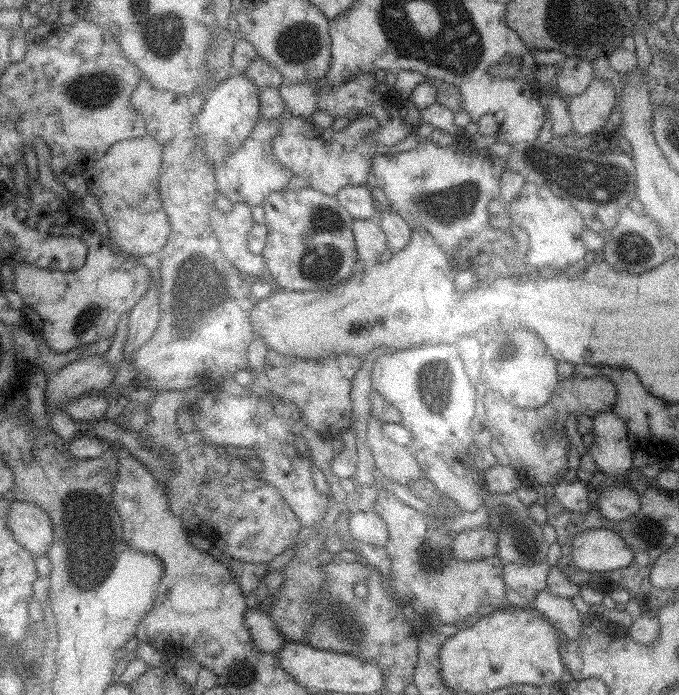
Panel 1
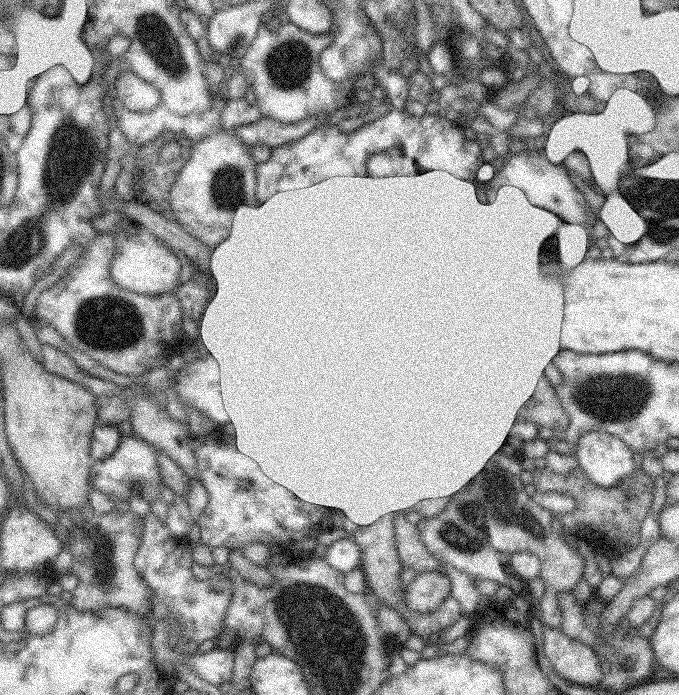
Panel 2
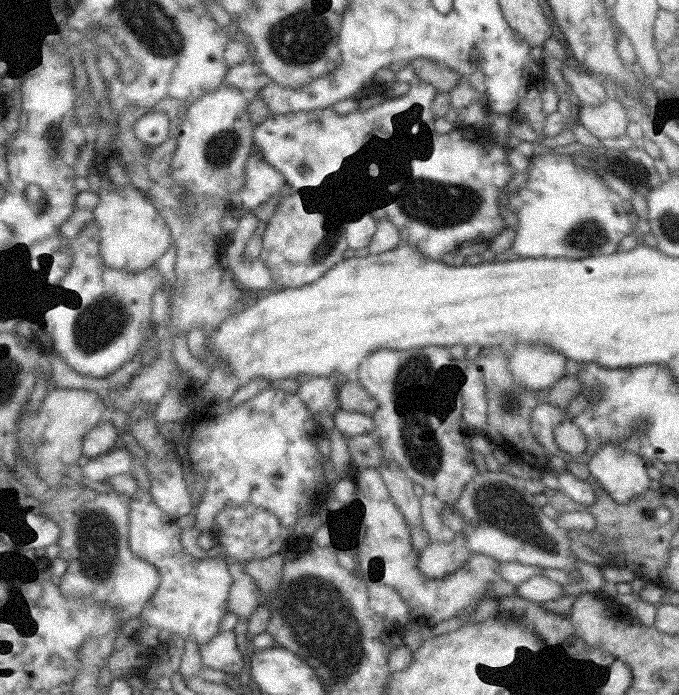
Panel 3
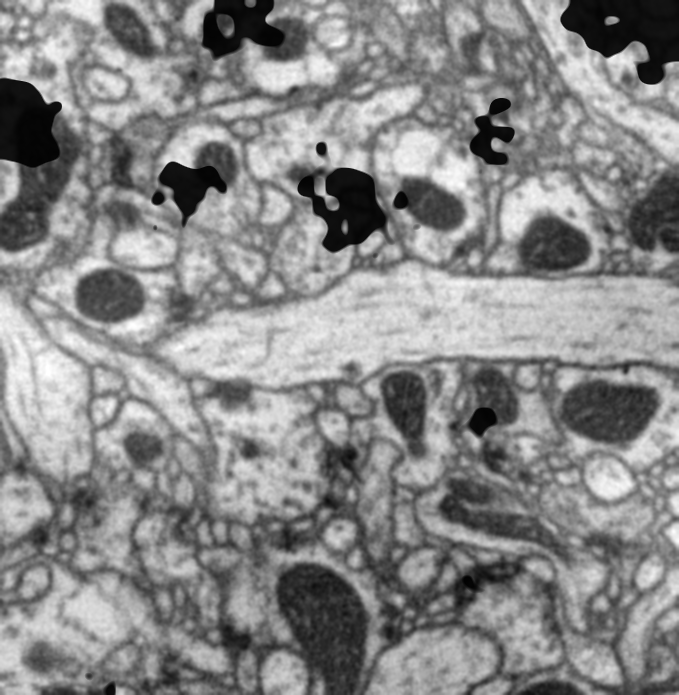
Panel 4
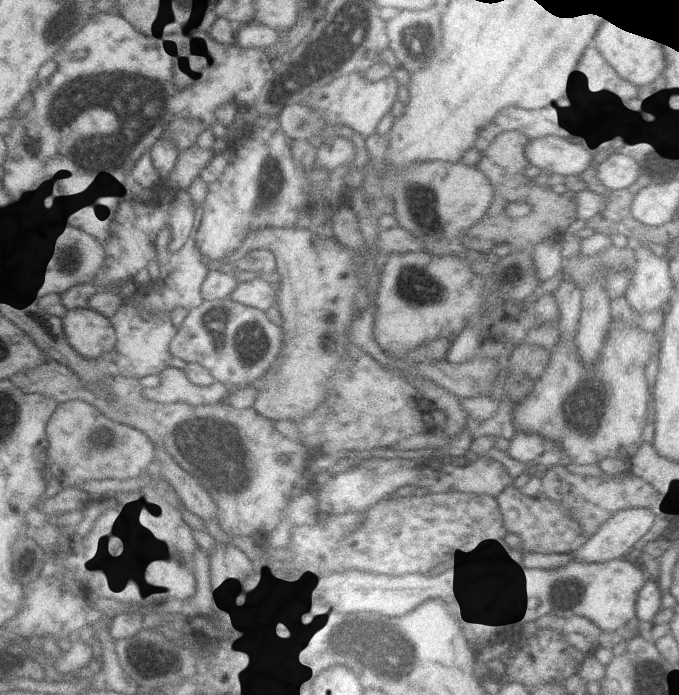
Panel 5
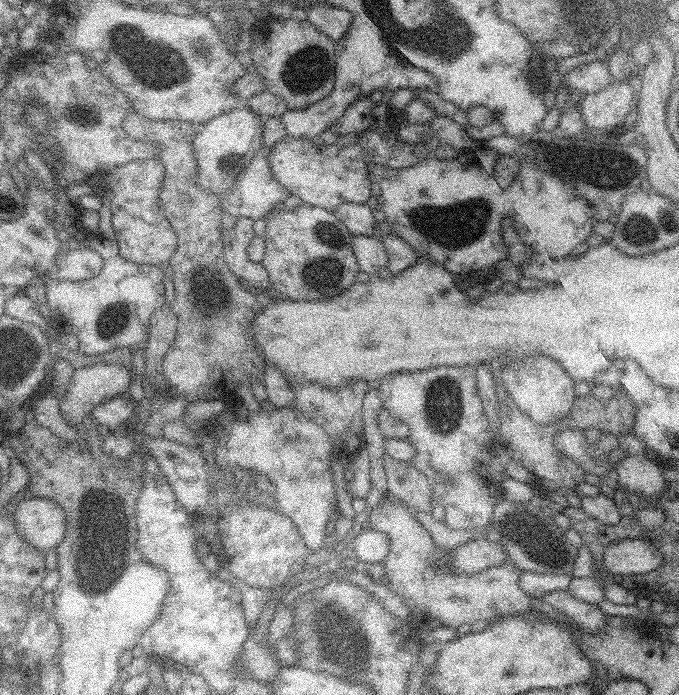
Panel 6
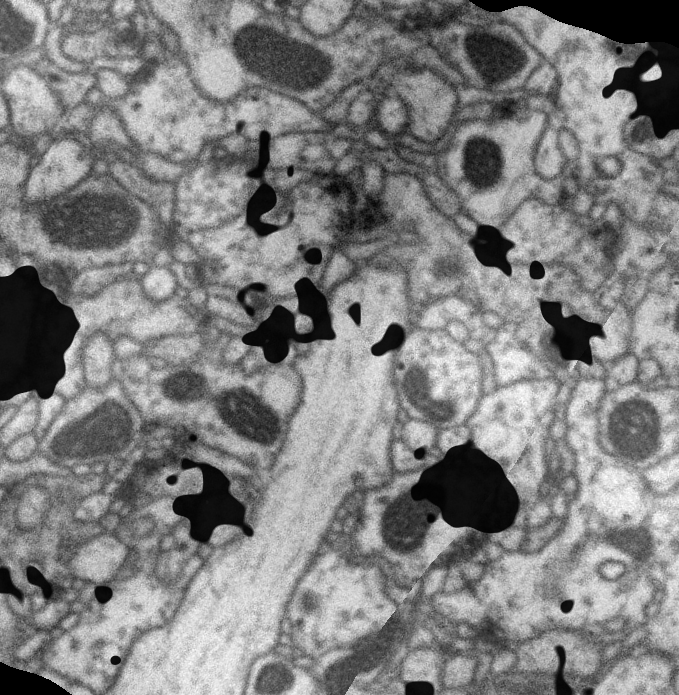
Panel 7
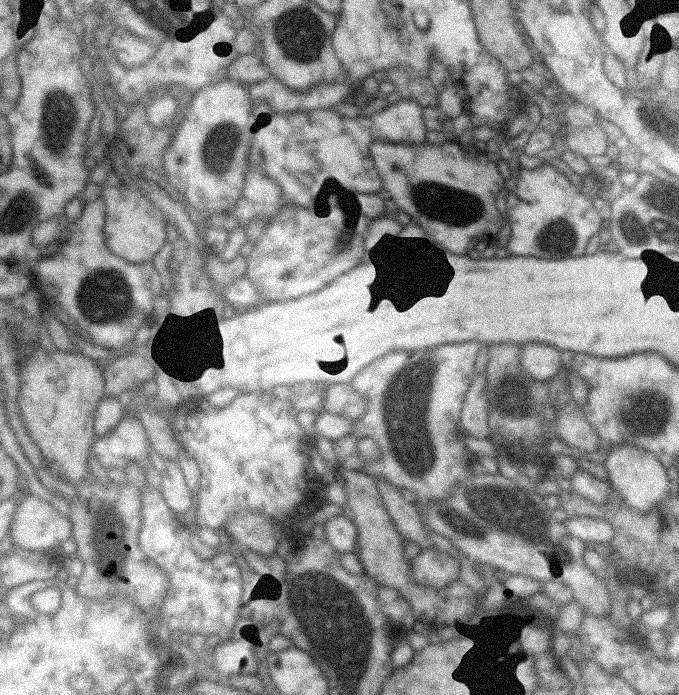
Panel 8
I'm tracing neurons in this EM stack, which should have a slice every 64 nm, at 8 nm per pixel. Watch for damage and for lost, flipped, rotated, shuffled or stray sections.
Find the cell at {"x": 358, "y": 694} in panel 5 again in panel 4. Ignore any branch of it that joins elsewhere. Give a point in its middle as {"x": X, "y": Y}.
{"x": 25, "y": 509}

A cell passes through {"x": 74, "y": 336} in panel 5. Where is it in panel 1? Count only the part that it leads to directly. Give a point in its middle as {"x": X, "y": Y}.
{"x": 233, "y": 112}

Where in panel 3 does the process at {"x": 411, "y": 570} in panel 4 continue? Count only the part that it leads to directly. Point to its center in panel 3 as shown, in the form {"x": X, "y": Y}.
{"x": 439, "y": 560}

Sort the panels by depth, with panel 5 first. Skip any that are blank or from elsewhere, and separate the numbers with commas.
5, 1, 6, 7, 3, 8, 2, 4

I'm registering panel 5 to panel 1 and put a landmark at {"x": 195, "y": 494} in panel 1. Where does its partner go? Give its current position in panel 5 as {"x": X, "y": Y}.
{"x": 399, "y": 550}

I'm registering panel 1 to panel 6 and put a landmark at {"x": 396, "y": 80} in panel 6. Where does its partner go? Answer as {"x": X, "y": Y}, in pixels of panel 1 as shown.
{"x": 397, "y": 64}

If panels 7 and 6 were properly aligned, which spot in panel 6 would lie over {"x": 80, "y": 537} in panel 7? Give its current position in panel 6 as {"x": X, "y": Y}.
{"x": 633, "y": 507}

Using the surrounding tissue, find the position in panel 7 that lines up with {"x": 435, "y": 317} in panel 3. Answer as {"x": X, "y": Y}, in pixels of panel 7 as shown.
{"x": 302, "y": 463}

